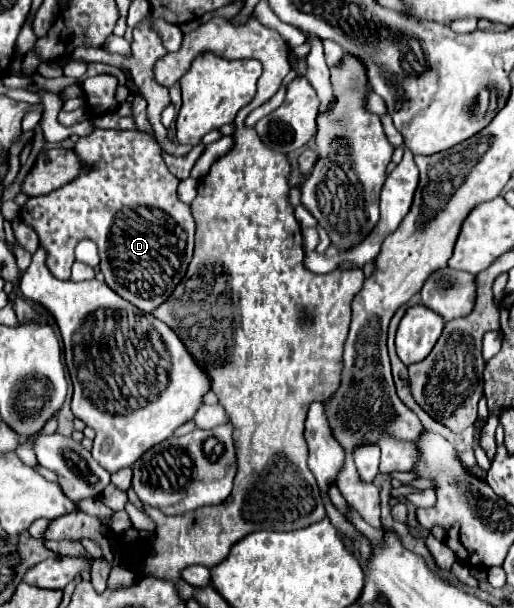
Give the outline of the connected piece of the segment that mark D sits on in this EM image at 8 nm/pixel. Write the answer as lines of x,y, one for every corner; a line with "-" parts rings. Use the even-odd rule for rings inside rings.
96,128
89,136
79,138
75,152
85,162
79,178
47,196
29,198
19,216
37,232
39,244
47,250
47,266
55,278
70,279
71,267
75,261
75,246
83,238
89,238
99,244
101,272
105,276
105,282
137,308
153,312
173,294
175,286
183,280
193,256
195,220
191,214
191,206
183,204
177,196
179,180
167,170
161,156
161,146
149,132
-
137,206
161,210
123,210

